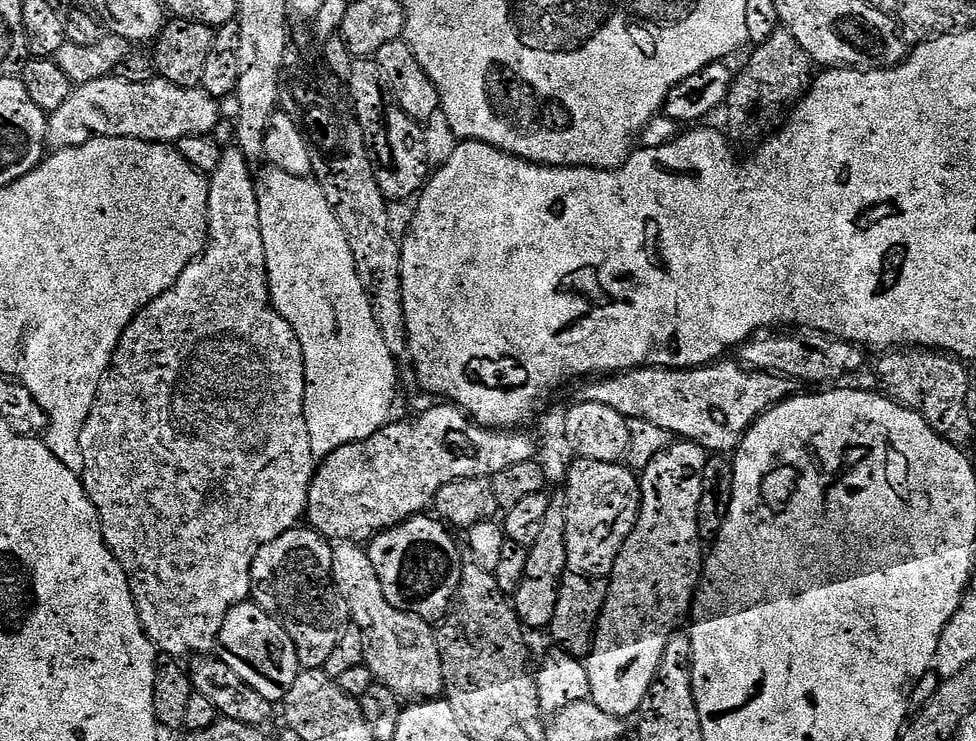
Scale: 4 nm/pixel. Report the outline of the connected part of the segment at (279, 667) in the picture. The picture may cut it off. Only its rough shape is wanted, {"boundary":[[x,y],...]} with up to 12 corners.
{"boundary":[[234,606],[218,644],[248,667],[261,701],[280,702],[302,669],[283,623]]}

